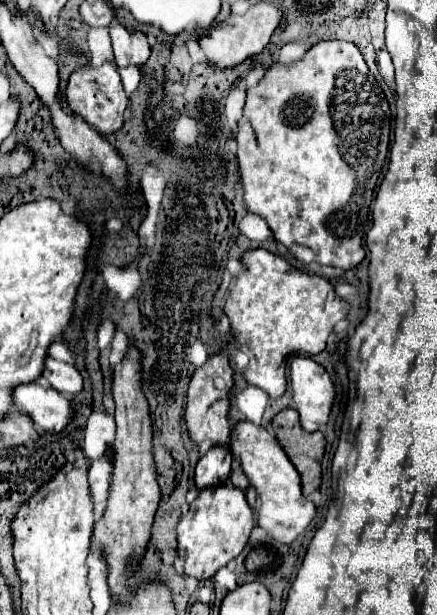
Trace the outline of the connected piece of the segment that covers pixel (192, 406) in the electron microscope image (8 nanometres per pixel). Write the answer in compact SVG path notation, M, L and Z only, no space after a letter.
M226 351L210 355L208 361L198 367L190 379L188 387L188 405L186 405L186 427L192 441L214 441L222 443L230 435L230 391L234 387L234 371Z

